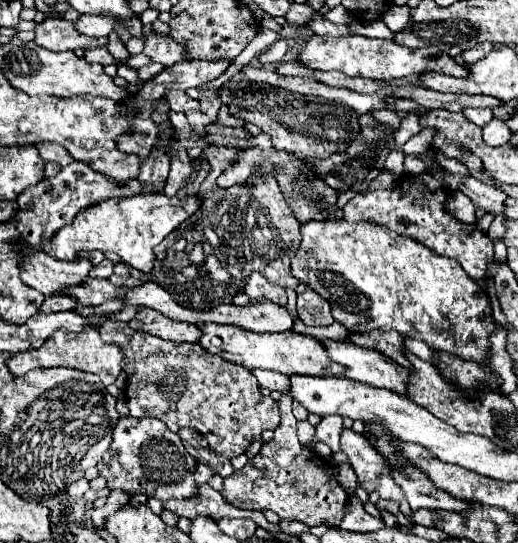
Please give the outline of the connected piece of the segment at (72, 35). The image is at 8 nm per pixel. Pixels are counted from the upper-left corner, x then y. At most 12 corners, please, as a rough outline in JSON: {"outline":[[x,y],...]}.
{"outline":[[45,18],[35,42],[47,50],[105,46],[107,38],[83,36],[73,22]]}

